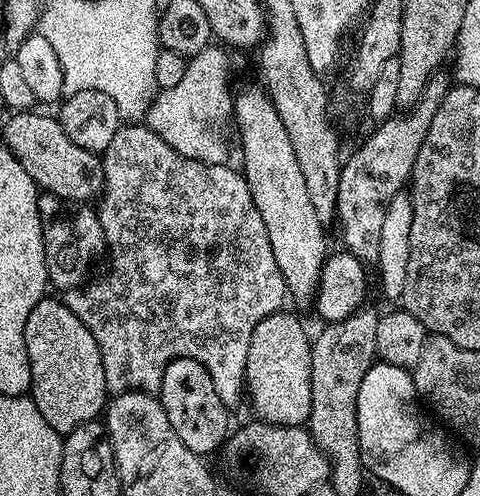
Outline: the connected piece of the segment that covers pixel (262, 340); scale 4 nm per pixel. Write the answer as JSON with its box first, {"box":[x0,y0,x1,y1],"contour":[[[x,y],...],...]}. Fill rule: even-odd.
{"box":[245,311,311,426],"contour":[[[278,311],[267,315],[255,327],[251,335],[251,347],[247,351],[245,368],[245,386],[249,399],[253,399],[256,416],[267,425],[300,425],[304,426],[311,411],[311,337],[305,334],[301,321],[293,313]]]}

